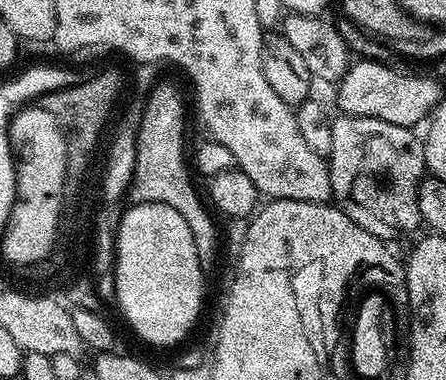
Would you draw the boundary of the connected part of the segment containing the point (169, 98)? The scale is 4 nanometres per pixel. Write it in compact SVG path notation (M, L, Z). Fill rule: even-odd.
M165 80L158 81L148 91L147 97L149 99L143 102L141 123L138 126L137 155L134 158L128 197L133 197L134 203L158 202L167 204L167 208L175 208L175 212L187 220L187 228L191 228L202 271L209 272L217 262L217 226L213 223L214 215L207 209L203 198L201 203L193 187L194 175L190 163L185 163L185 98L179 87Z

